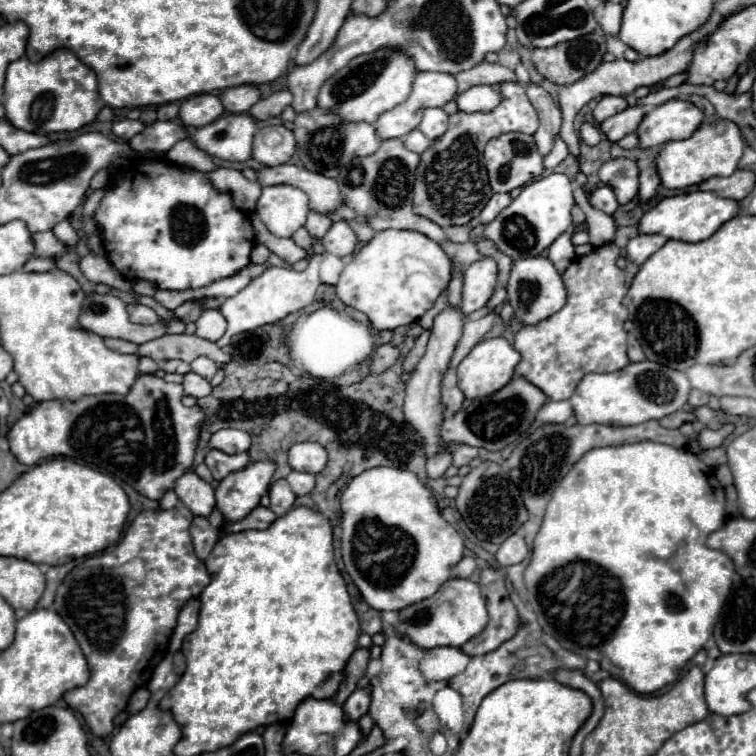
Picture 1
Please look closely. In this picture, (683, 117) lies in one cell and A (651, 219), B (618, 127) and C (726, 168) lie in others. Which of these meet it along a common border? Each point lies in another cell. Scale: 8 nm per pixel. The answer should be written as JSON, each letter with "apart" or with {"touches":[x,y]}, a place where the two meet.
{"A":"apart","B":{"touches":[640,123]},"C":{"touches":[681,139]}}

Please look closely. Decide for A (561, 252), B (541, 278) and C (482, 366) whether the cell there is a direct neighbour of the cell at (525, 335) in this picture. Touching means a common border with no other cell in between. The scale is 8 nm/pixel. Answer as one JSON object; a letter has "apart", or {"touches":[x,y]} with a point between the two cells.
{"A":{"touches":[569,265]},"B":{"touches":[555,311]},"C":{"touches":[519,358]}}

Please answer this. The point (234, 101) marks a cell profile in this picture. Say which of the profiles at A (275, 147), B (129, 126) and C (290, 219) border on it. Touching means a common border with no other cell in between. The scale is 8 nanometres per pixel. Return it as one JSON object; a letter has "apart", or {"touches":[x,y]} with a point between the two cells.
{"A":"apart","B":"apart","C":"apart"}

